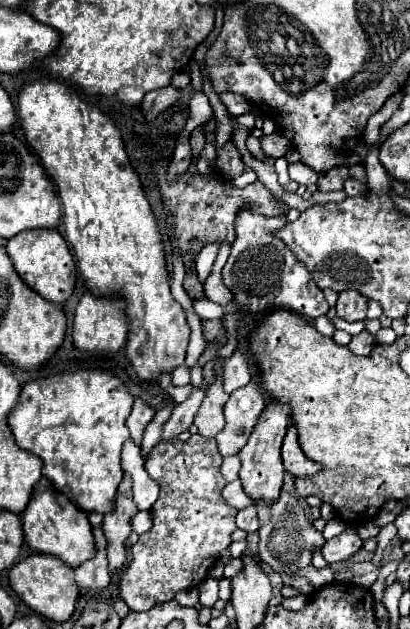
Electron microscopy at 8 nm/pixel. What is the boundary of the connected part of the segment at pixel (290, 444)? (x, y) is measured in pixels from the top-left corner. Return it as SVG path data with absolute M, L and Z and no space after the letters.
M289 426L287 430L287 436L283 440L283 448L281 448L281 458L283 458L283 466L289 474L293 476L313 476L321 470L319 464L315 464L313 460L309 460L303 450L299 448L299 442L297 442L297 430L295 426Z

